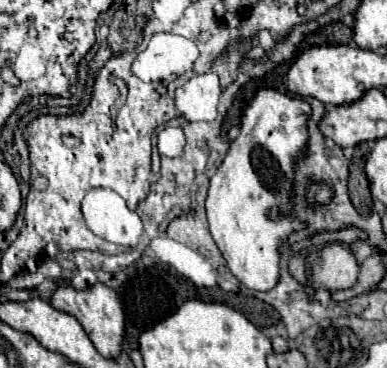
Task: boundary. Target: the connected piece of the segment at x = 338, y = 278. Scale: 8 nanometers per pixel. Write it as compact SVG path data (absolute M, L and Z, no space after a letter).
M327 246L307 256L307 268L315 282L331 292L355 286L359 264L345 246Z

